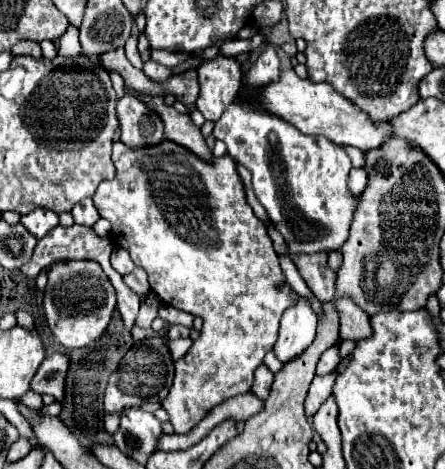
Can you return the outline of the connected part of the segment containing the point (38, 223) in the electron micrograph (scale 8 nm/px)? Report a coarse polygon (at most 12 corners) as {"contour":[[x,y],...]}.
{"contour":[[38,208],[20,224],[40,240],[54,226],[58,214]]}

